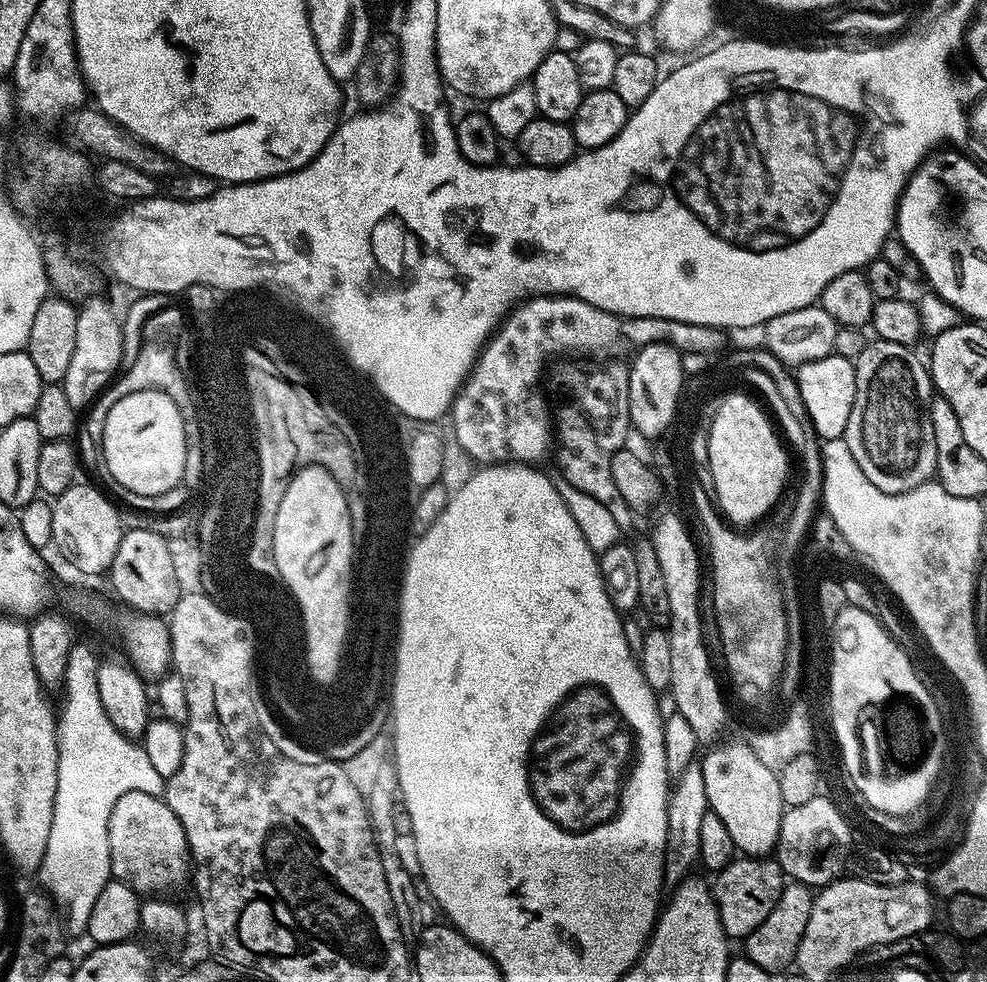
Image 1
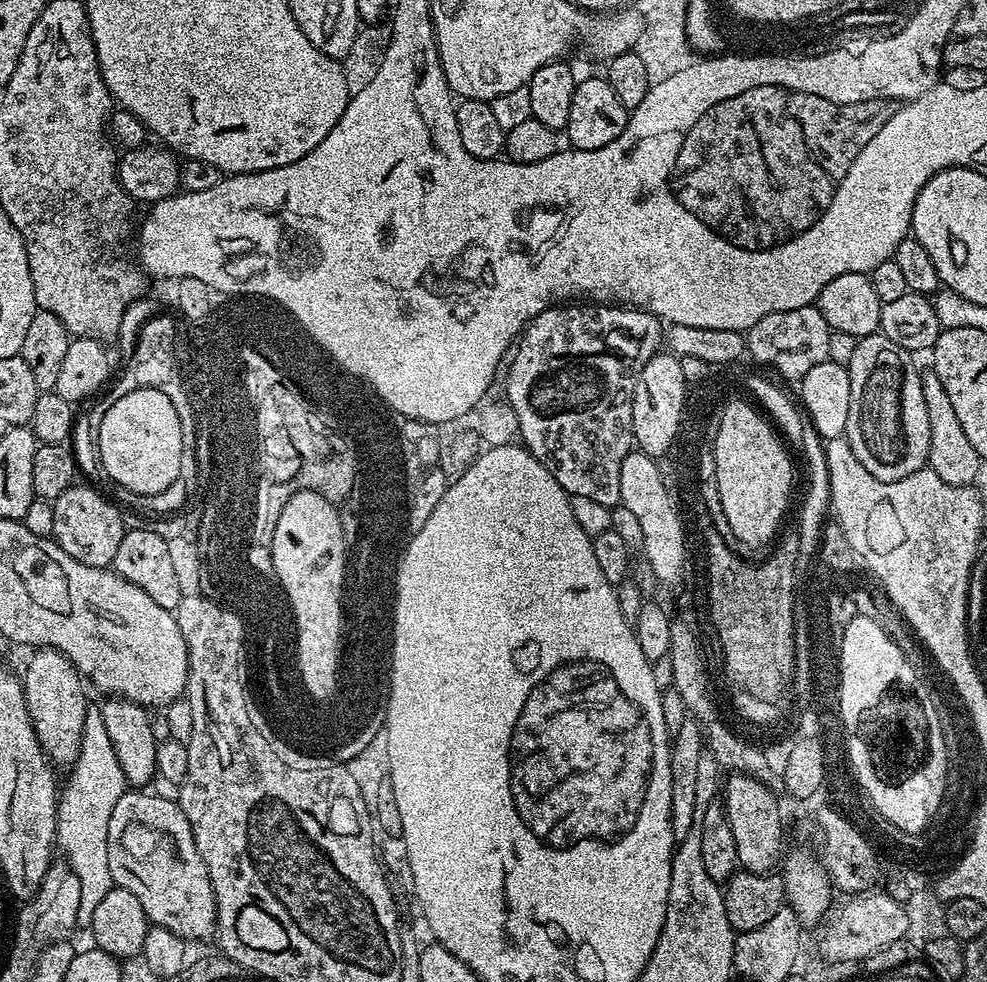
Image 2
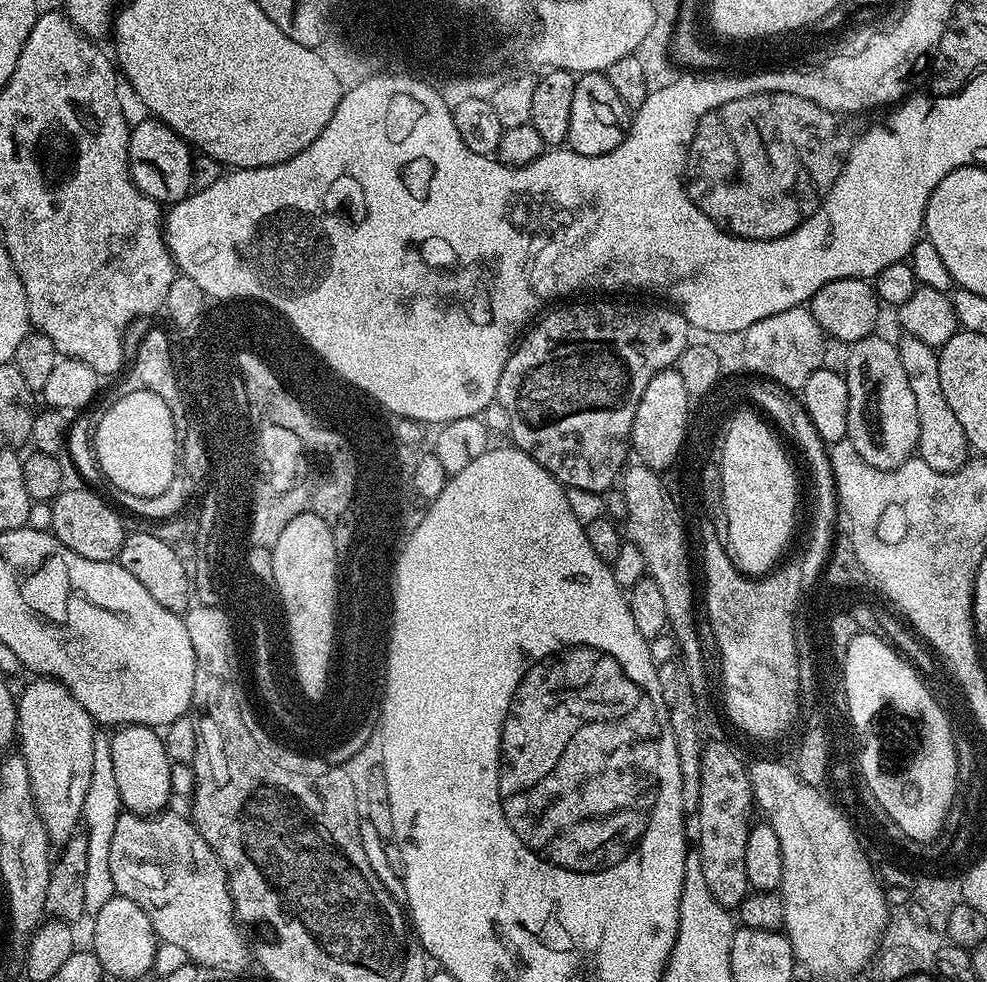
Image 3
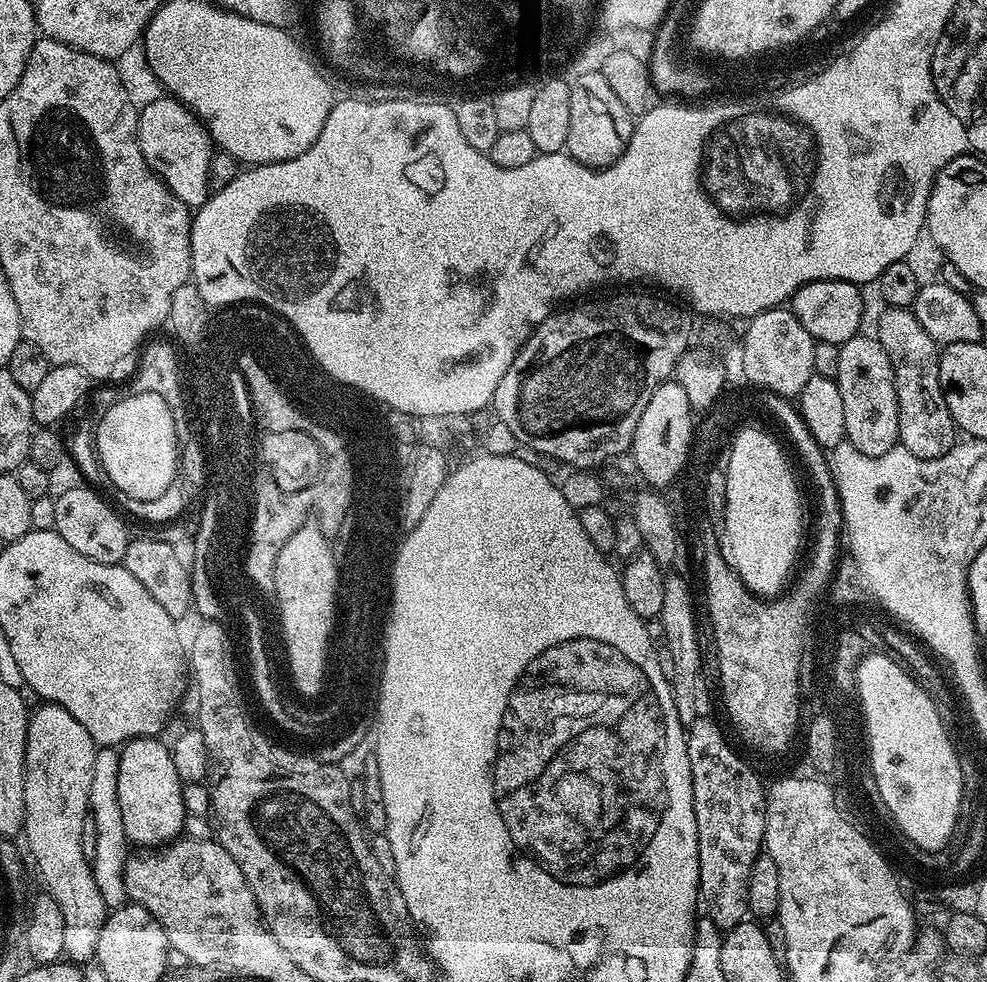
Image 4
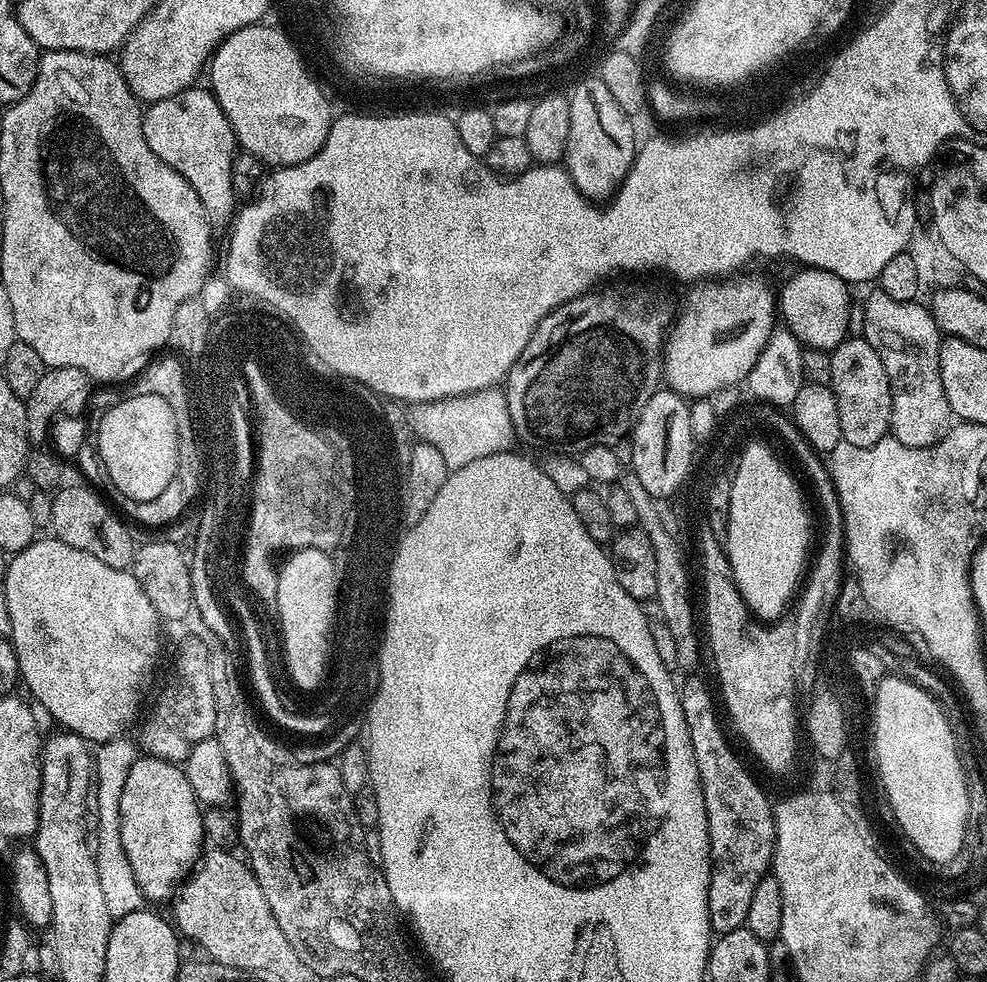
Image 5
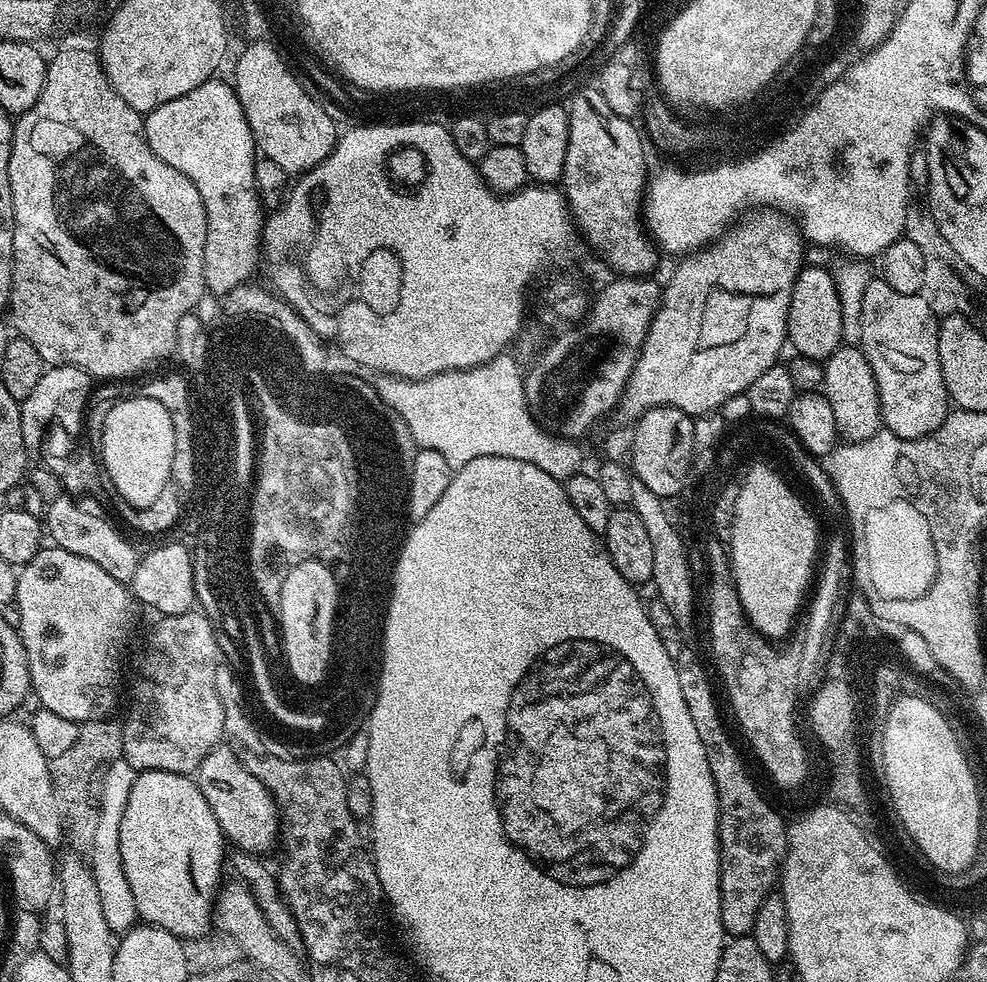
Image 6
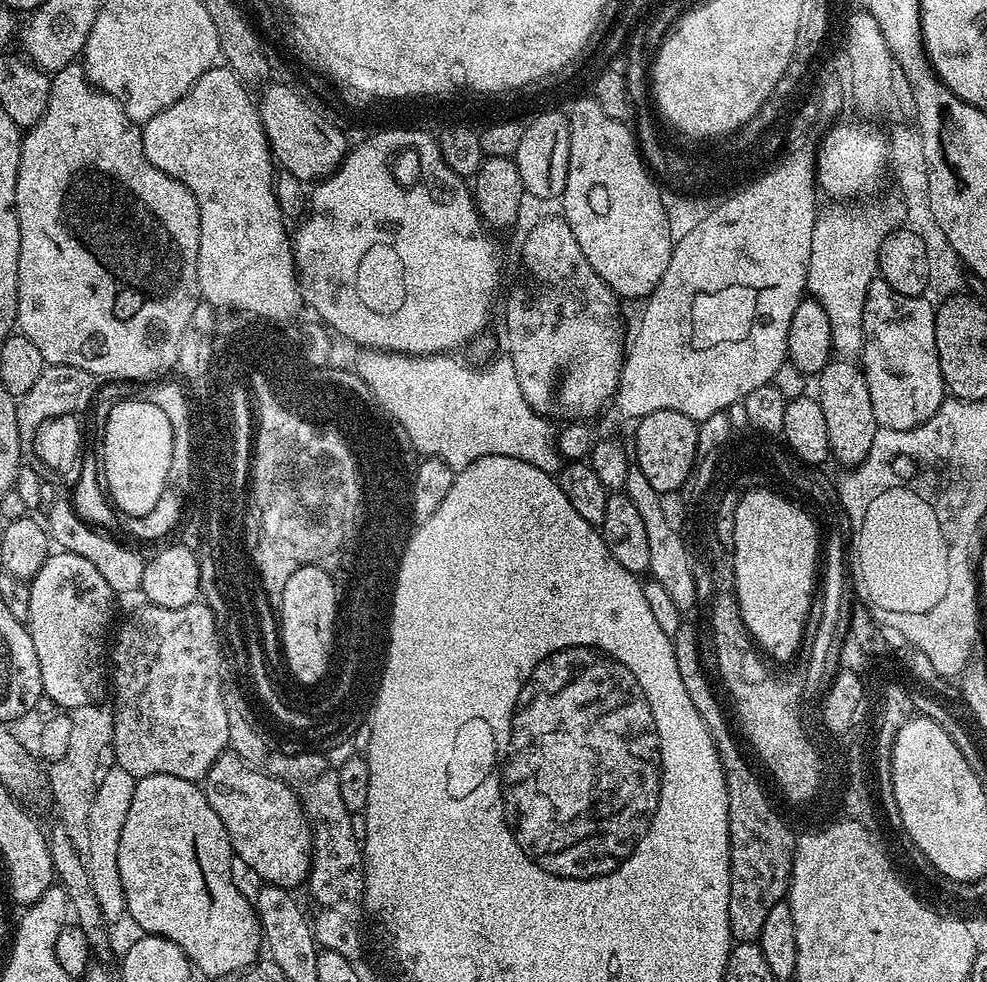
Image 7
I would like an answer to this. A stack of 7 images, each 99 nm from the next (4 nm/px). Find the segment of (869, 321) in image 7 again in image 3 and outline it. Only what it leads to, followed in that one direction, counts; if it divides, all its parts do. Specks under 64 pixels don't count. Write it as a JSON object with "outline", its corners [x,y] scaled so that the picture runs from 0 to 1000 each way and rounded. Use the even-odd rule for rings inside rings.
{"outline":[[[913,341],[910,346],[914,377],[918,377],[918,386],[922,389],[922,398],[926,401],[926,410],[930,413],[930,450],[928,460],[942,479],[951,481],[970,481],[983,467],[983,457],[979,438],[967,426],[967,418],[963,418],[963,409],[958,409],[958,401],[954,401],[954,385],[950,385],[949,355],[938,352],[938,348],[930,348],[930,344]]]}

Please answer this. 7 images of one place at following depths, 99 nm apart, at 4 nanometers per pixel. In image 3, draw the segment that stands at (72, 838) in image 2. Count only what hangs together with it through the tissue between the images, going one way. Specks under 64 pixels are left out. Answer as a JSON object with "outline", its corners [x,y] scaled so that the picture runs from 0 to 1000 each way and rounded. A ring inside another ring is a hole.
{"outline":[[[98,748],[95,756],[95,784],[91,792],[91,804],[87,804],[85,814],[84,842],[90,853],[88,867],[88,883],[86,890],[85,928],[96,931],[111,919],[111,914],[119,911],[116,894],[111,894],[111,856],[116,853],[116,841],[120,841],[120,833],[124,826],[120,796],[116,796],[116,776],[111,776],[110,751]]]}

